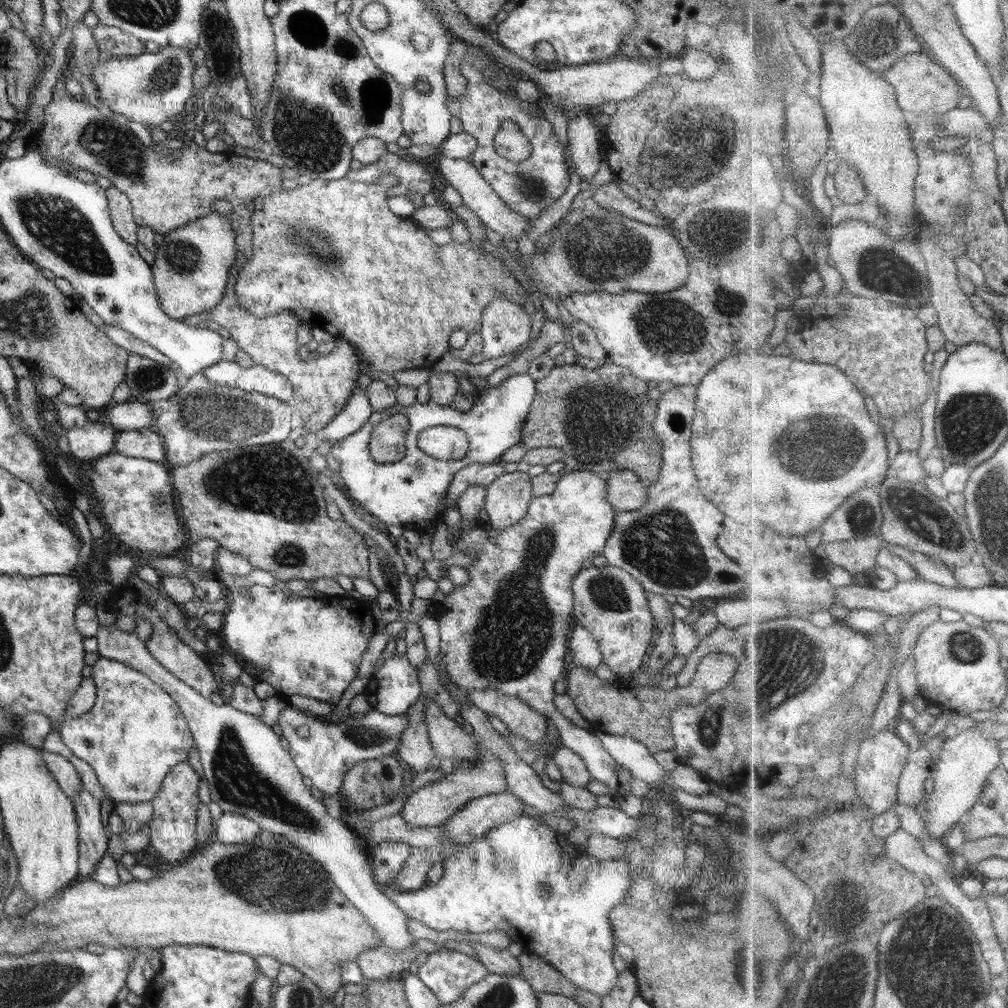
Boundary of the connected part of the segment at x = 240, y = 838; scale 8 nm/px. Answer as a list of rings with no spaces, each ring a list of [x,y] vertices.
[[[222,813],[213,823],[212,841],[224,844],[244,844],[257,842],[260,837],[259,824],[238,814]]]

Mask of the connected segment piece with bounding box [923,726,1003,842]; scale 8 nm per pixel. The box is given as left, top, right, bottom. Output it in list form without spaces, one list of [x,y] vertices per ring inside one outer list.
[[[979,727],[961,730],[959,735],[947,739],[942,757],[934,764],[934,774],[937,776],[935,791],[929,795],[928,804],[923,808],[932,838],[945,842],[955,826],[964,824],[984,793],[992,771],[1002,764],[1000,740],[988,737]]]

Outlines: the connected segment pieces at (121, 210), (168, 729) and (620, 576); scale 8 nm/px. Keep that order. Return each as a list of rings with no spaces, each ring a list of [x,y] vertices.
[[[114,185],[105,191],[106,197],[108,197],[108,208],[110,209],[110,219],[112,219],[113,227],[122,239],[136,247],[139,226],[135,223],[130,199]]]
[[[100,657],[95,664],[92,665],[91,677],[92,681],[96,683],[96,700],[94,700],[94,706],[92,706],[86,714],[62,720],[61,726],[59,727],[60,738],[62,739],[62,742],[70,748],[74,756],[77,756],[80,759],[82,758],[84,762],[88,762],[88,764],[92,766],[94,773],[96,773],[96,777],[98,778],[98,782],[100,783],[100,788],[102,788],[107,798],[113,802],[127,803],[143,803],[148,802],[148,800],[152,801],[156,796],[156,793],[160,790],[164,778],[170,773],[170,769],[176,766],[176,764],[188,760],[188,752],[195,744],[187,720],[184,718],[180,706],[176,704],[176,701],[172,696],[170,696],[170,694],[168,694],[168,692],[164,692],[156,682],[152,682],[152,679],[148,678],[148,675],[142,674],[140,670],[134,670],[134,668],[126,666],[123,662]]]
[[[587,565],[572,581],[573,620],[584,626],[599,643],[604,664],[624,682],[640,672],[648,646],[657,638],[652,612],[642,584],[616,566]]]

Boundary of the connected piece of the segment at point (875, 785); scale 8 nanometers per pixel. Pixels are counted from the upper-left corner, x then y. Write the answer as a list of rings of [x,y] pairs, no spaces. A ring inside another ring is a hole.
[[[882,730],[860,745],[858,761],[852,773],[862,801],[874,813],[884,814],[899,802],[901,778],[910,761],[911,746],[896,731]]]

